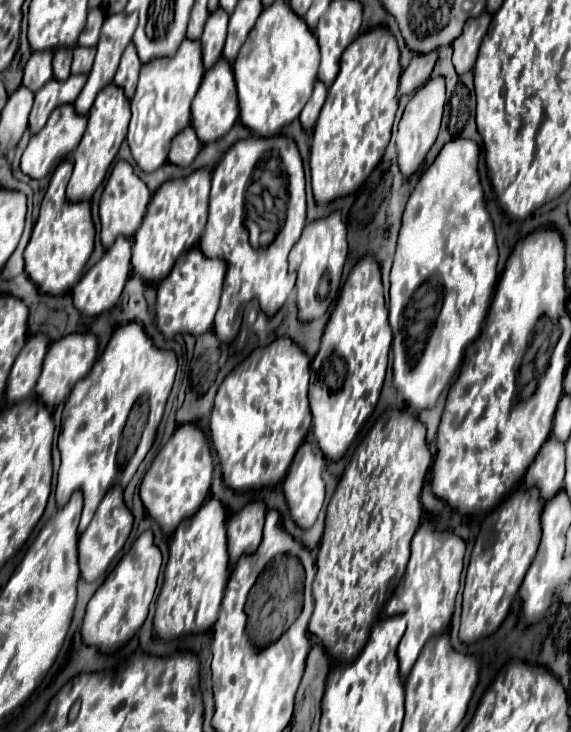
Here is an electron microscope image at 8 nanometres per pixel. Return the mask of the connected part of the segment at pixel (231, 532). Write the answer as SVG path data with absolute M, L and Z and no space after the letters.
M251 502L239 514L229 518L227 524L227 544L229 544L229 564L233 566L241 556L249 556L257 550L261 542L263 522L265 522L265 504Z

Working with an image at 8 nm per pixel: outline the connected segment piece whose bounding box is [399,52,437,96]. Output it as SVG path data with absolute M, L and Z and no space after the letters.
M431 52L431 54L415 54L411 64L407 66L407 70L401 74L401 84L399 84L399 94L413 94L415 90L419 90L431 76L433 72L433 66L435 66L435 60L437 60L437 52Z

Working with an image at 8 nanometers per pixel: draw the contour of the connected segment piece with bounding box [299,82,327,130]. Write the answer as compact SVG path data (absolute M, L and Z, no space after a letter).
M317 82L311 100L305 104L305 108L303 108L301 116L299 116L299 120L301 120L305 130L313 130L315 120L319 118L319 112L321 112L321 108L325 104L325 98L327 98L327 88L325 88L323 82Z

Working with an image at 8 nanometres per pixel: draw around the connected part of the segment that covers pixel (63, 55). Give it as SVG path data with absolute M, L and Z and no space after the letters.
M59 48L53 56L53 78L67 80L71 76L71 48Z

